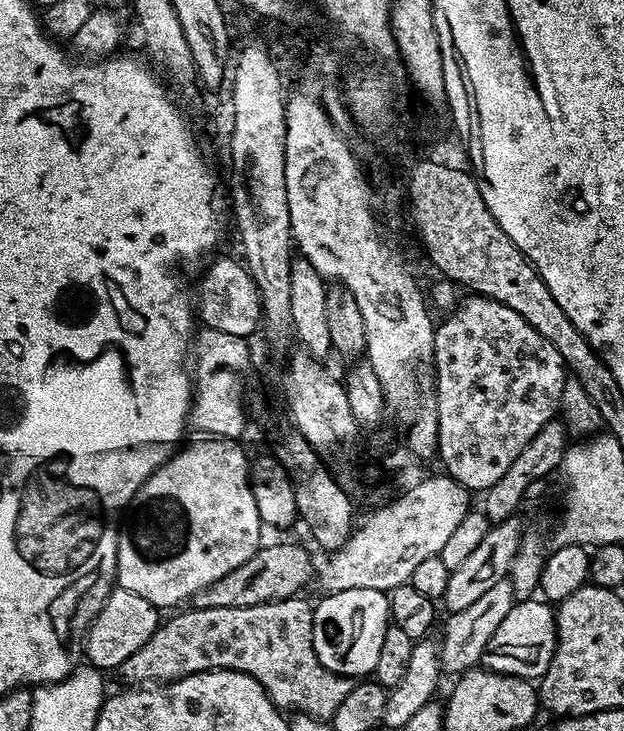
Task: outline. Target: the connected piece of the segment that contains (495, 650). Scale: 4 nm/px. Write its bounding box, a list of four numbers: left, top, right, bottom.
[481,598,556,680]

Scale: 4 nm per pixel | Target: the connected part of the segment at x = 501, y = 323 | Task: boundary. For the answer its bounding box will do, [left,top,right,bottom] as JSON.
[432,294,566,490]

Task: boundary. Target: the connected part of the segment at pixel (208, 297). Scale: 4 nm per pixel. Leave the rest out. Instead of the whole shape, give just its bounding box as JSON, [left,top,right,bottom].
[194,256,262,337]

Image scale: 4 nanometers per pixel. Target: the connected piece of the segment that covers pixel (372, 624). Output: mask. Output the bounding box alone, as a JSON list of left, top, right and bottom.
[312,588,390,678]

